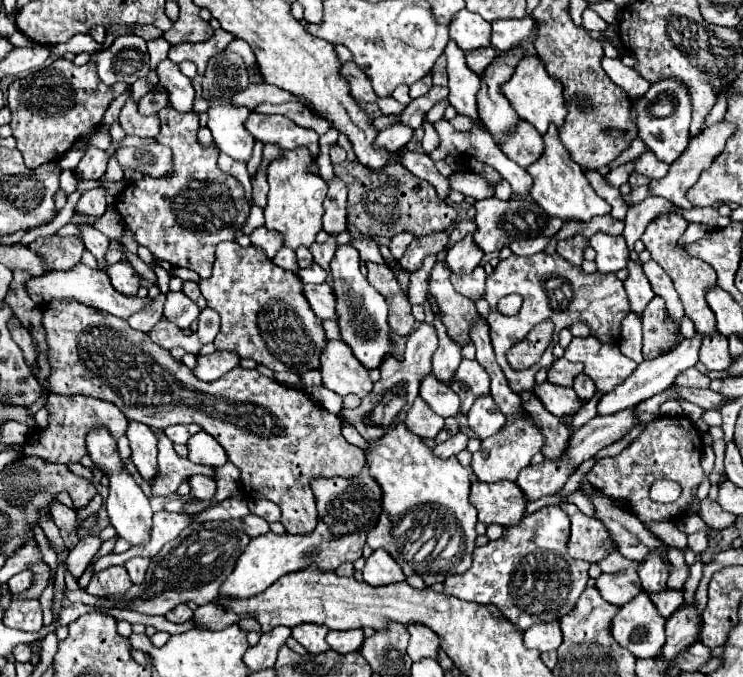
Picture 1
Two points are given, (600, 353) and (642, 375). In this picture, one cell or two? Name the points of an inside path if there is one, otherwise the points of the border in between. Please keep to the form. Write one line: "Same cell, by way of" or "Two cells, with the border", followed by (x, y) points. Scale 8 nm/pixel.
Two cells, with the border (605, 393), (612, 392), (613, 390), (615, 390), (617, 386), (620, 386), (633, 373), (633, 370), (635, 370), (635, 368), (638, 365)

